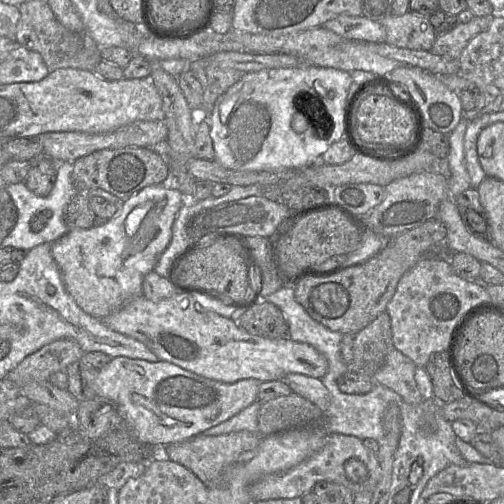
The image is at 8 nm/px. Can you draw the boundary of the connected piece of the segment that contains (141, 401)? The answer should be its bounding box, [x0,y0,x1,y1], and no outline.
[93,357,260,450]

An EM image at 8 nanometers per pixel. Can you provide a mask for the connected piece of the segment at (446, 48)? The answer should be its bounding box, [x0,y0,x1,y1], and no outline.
[431,15,494,59]

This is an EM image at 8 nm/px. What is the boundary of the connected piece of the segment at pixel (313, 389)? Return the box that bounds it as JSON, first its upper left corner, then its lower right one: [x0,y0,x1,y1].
[281,373,332,413]

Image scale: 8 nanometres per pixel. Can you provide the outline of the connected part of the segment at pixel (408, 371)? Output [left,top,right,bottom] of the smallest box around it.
[373,347,423,405]

